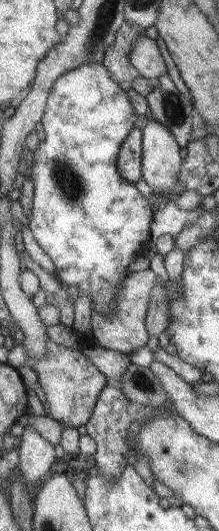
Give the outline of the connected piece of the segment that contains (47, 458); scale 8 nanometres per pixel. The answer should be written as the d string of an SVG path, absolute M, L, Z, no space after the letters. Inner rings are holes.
M30 426L25 427L20 440L16 472L33 493L31 485L41 483L41 477L55 461L55 449Z

